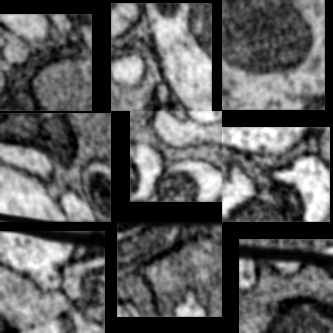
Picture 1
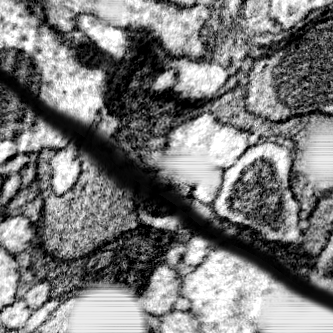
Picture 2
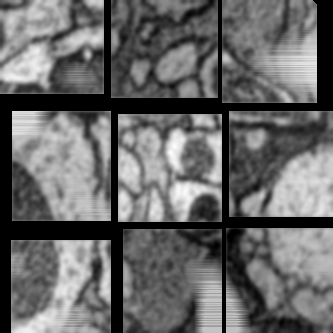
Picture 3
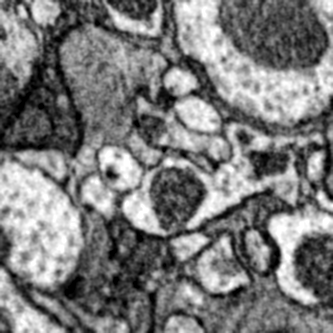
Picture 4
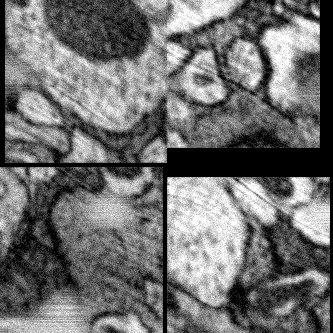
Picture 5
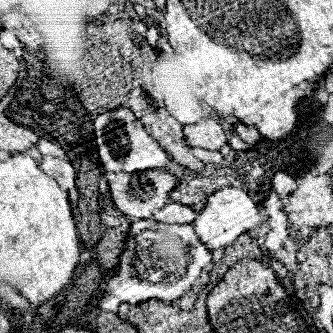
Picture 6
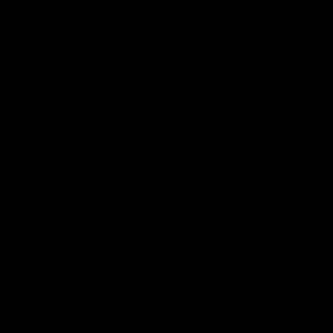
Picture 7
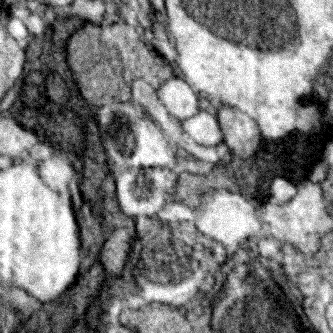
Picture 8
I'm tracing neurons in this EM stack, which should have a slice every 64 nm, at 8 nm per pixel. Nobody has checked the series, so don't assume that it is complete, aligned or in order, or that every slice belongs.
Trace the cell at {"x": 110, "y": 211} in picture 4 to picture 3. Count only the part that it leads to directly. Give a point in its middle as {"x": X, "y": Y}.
{"x": 250, "y": 204}

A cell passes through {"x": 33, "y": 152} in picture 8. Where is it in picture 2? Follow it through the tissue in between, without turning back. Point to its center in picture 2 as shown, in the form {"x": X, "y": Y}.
{"x": 173, "y": 256}

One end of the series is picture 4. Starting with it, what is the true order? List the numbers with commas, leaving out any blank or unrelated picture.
4, 5, 1, 3, 2, 6, 8

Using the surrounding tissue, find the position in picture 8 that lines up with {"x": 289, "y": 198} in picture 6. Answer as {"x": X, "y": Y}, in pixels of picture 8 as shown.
{"x": 289, "y": 205}

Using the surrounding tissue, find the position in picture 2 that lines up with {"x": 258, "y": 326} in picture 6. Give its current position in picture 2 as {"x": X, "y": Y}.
{"x": 302, "y": 82}

